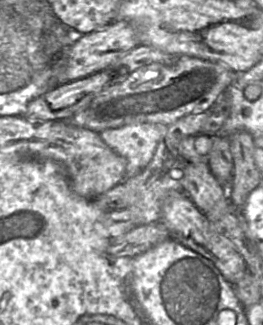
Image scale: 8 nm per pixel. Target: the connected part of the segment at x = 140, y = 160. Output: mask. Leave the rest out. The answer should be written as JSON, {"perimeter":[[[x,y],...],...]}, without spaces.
{"perimeter":[[[133,123],[99,132],[102,140],[127,160],[126,177],[129,179],[142,172],[152,160],[159,143],[167,134],[168,125],[162,123]]]}

